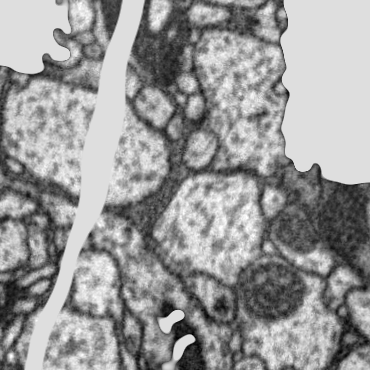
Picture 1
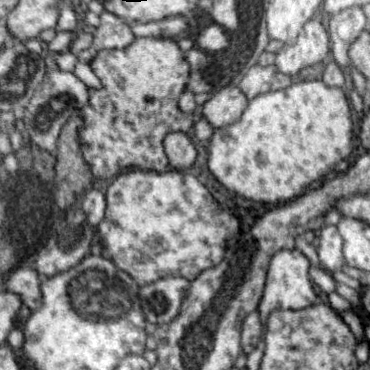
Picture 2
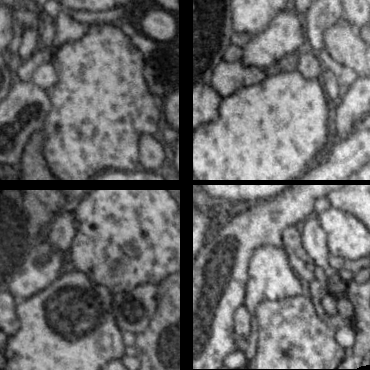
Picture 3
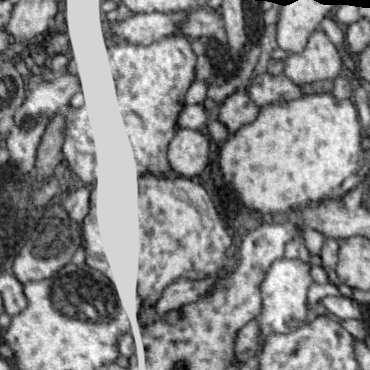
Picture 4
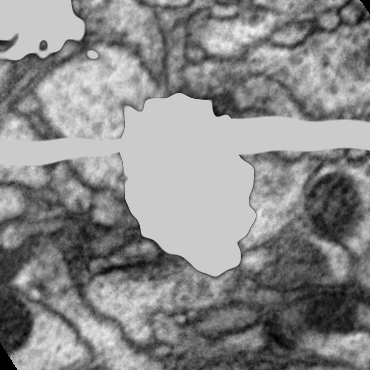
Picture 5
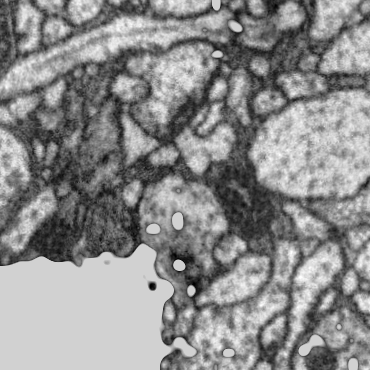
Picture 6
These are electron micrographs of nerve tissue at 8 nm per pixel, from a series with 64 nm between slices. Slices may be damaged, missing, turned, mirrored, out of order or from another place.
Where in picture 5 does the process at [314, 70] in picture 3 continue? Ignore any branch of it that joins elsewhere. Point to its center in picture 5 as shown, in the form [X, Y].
[28, 103]

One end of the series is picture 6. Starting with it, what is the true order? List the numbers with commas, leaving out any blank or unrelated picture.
6, 5, 4, 1, 2, 3

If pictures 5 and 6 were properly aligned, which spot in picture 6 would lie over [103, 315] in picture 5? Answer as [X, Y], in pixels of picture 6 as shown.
[174, 48]

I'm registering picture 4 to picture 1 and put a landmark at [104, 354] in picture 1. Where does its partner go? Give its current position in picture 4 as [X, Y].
[274, 366]

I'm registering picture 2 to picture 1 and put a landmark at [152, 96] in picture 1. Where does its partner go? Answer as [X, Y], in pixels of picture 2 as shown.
[231, 93]

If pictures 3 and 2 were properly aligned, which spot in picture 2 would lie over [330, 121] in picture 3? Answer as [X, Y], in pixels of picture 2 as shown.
[352, 133]

